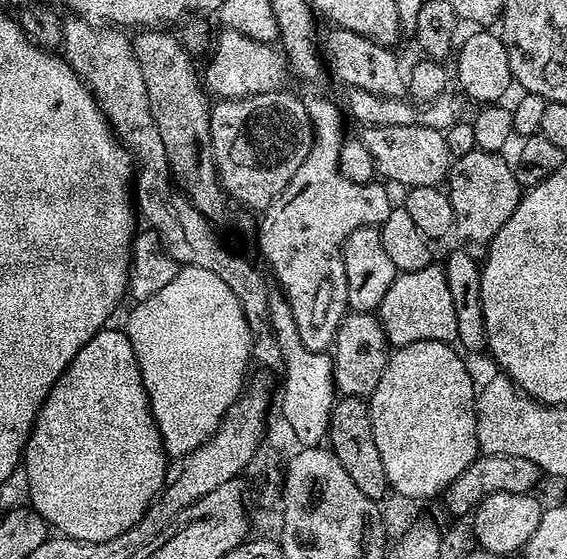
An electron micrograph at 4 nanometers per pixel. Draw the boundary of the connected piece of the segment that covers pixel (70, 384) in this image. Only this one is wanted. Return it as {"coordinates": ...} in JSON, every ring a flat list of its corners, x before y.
{"coordinates":[[104,327,69,363,69,367,53,383,41,411,35,417,35,426,31,429,31,438,27,440,27,446,23,448,23,459,21,466,28,473,30,508,37,510,42,515,52,530,58,531,62,536,72,537,78,541,89,543,105,543,109,539,117,539,121,531,129,531,145,515,150,503,162,491,163,480,166,479,169,458,163,449,163,440,159,434,157,423,151,414,151,404,145,391,145,383,141,379,141,367,137,363,137,355,133,355,133,343,129,343,126,332,122,328,111,329]]}

